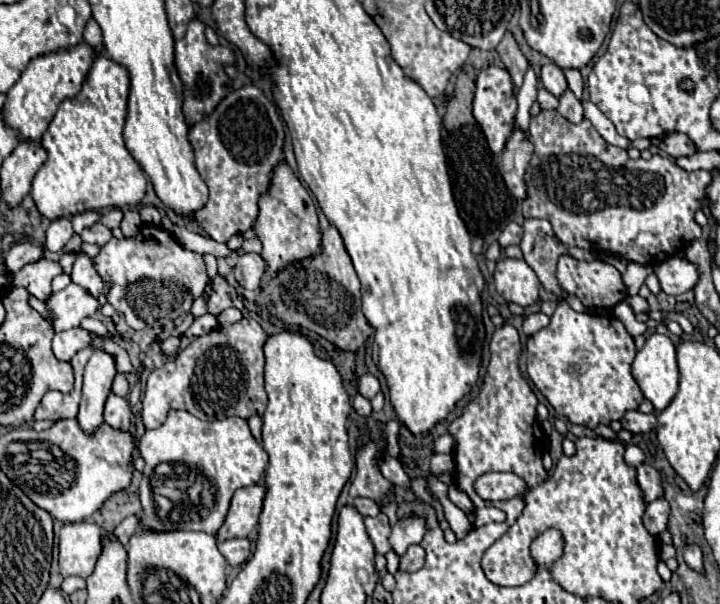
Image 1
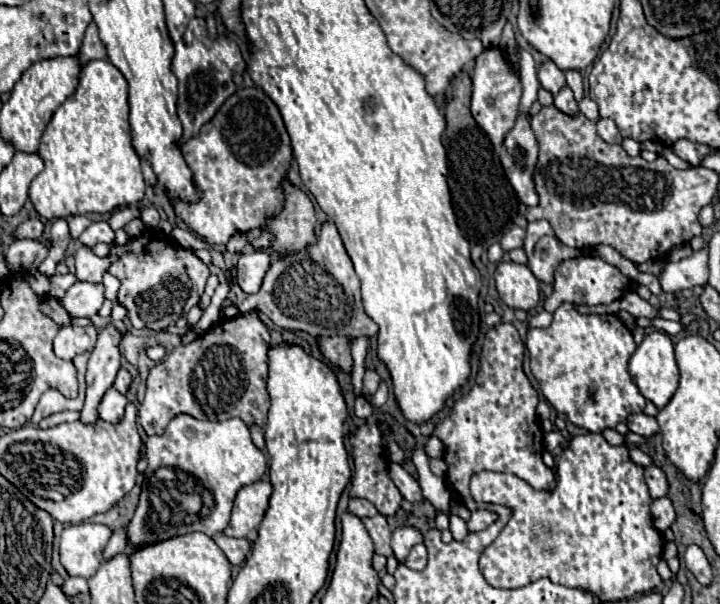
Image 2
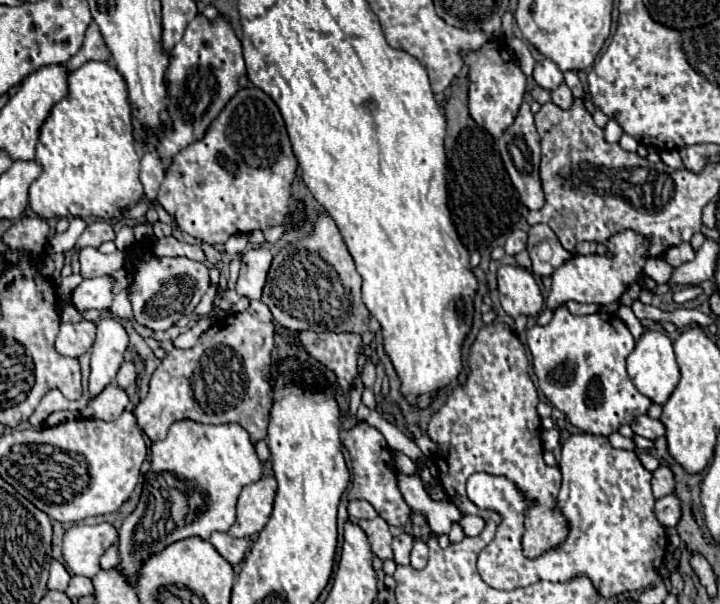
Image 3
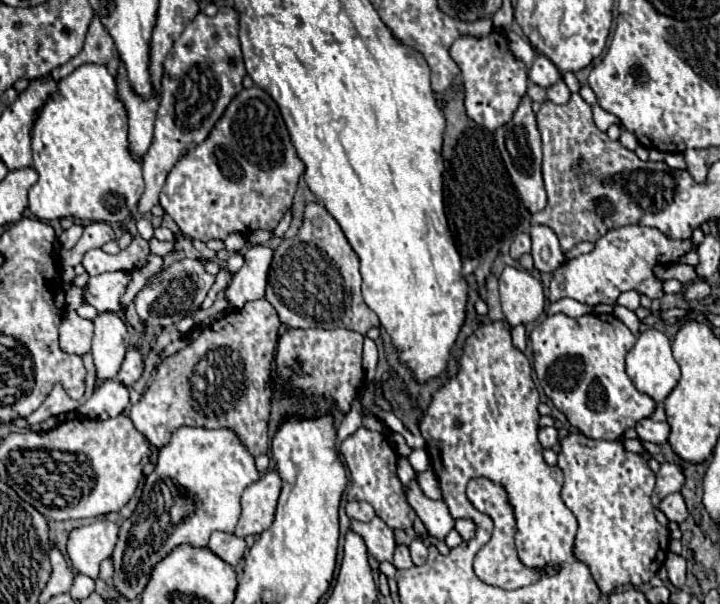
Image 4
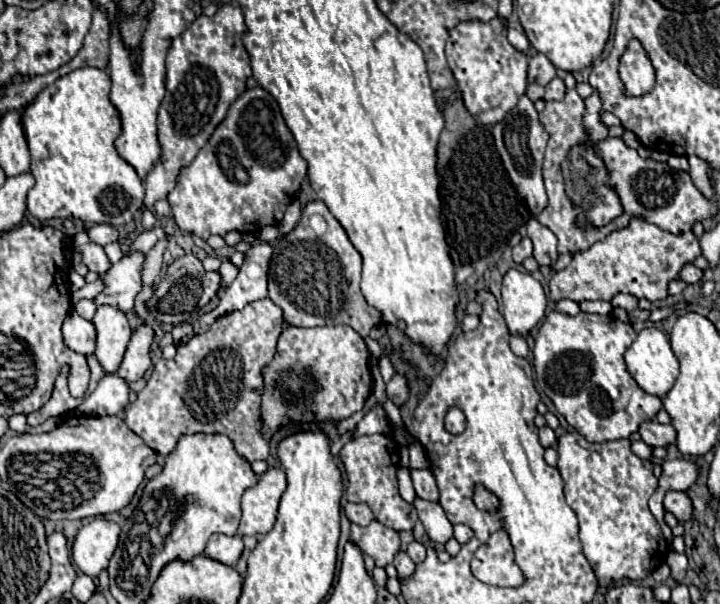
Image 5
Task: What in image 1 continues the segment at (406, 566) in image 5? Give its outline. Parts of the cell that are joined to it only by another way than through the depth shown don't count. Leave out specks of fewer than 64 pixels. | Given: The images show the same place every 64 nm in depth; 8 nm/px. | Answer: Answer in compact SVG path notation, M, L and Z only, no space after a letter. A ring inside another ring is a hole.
M422 518L400 520L396 526L392 526L392 534L390 534L392 550L398 556L404 556L406 550L408 550L408 546L422 542L424 532L426 532L426 528L424 528L424 520Z

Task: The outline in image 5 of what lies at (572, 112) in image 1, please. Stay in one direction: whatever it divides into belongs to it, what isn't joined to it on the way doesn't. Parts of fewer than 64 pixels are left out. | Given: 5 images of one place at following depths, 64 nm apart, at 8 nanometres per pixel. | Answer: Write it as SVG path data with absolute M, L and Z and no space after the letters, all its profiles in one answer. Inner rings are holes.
M556 76L556 78L546 86L544 100L560 100L560 98L564 98L564 92L566 92L566 86L564 86L562 78Z

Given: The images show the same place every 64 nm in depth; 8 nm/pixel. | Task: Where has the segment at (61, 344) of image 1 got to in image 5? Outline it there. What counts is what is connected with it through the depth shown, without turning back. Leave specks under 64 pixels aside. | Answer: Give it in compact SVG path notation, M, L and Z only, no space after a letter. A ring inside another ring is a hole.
M70 312L62 326L64 342L74 352L80 352L84 356L94 354L96 350L96 328L90 320L80 318L76 312Z

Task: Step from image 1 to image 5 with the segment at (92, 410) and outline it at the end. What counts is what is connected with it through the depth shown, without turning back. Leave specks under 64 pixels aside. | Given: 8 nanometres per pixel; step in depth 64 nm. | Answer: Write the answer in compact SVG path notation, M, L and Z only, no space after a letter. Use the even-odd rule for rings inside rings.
M102 304L98 306L92 322L98 332L94 354L100 360L104 372L116 372L132 334L128 318L120 308L112 304Z

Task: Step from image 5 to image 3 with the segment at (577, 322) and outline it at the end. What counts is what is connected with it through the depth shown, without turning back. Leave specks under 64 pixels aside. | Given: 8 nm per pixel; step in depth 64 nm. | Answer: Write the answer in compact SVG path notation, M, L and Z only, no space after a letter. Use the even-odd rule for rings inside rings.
M560 306L554 310L550 324L528 328L526 340L540 390L582 432L610 436L622 424L632 422L634 416L648 412L652 400L636 390L624 370L626 356L634 350L636 340L616 314L572 316Z

